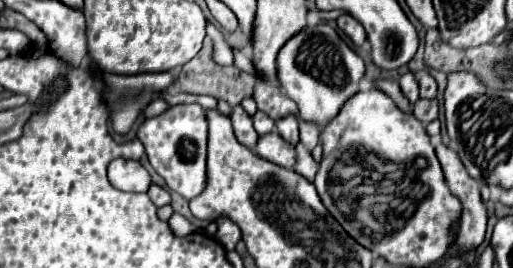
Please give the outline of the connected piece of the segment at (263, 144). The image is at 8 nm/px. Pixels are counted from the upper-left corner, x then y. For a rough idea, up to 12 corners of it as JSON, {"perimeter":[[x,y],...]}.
{"perimeter":[[276,131],[260,135],[262,159],[292,169],[296,151]]}

